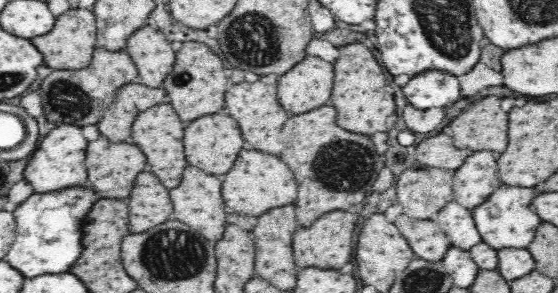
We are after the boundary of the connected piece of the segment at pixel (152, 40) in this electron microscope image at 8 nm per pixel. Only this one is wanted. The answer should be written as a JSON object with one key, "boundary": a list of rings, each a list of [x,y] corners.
{"boundary":[[[147,25],[137,28],[129,37],[127,53],[139,69],[143,85],[159,87],[163,79],[171,73],[175,63],[175,51],[163,32]]]}

